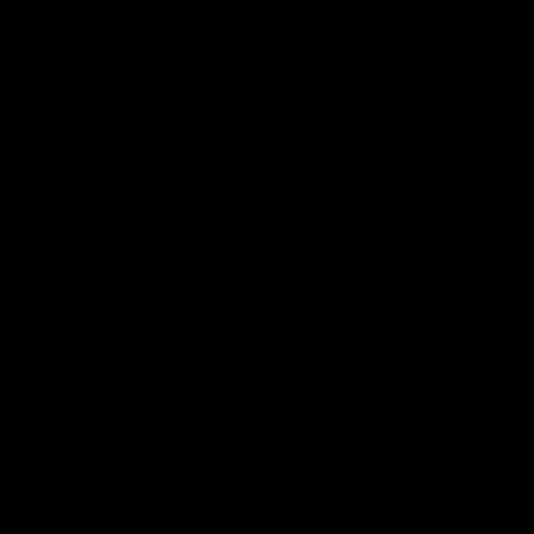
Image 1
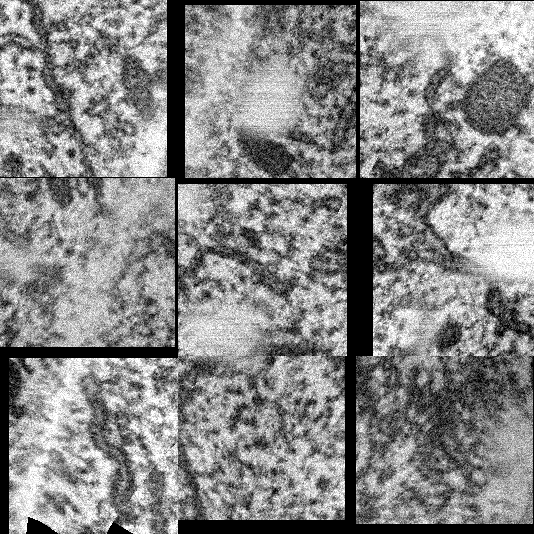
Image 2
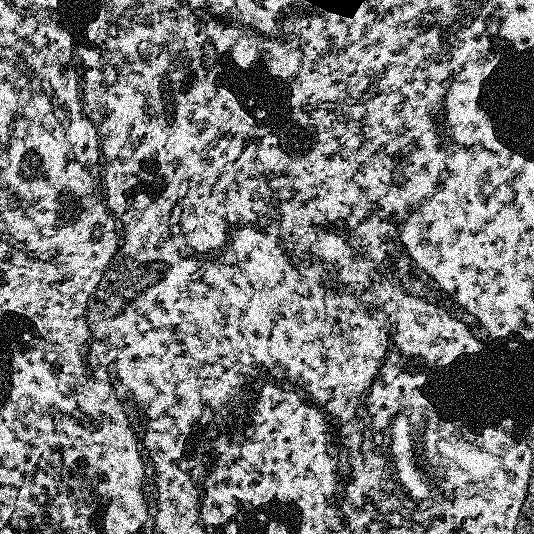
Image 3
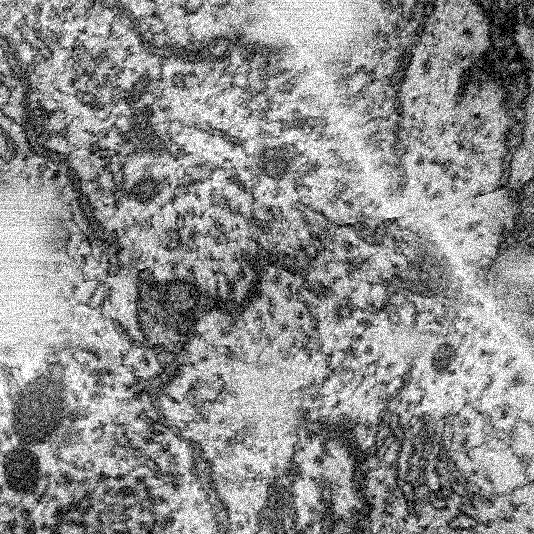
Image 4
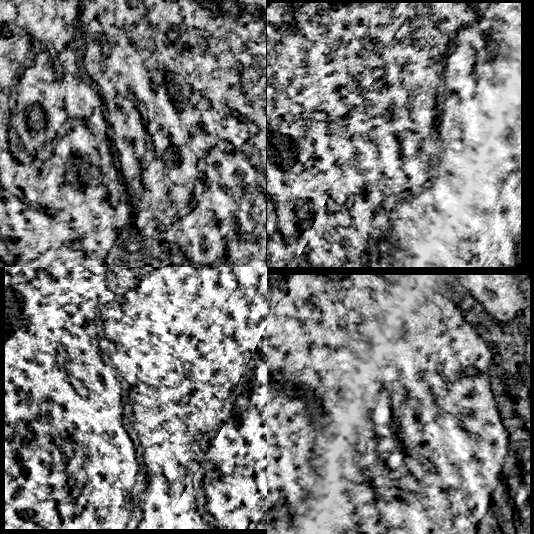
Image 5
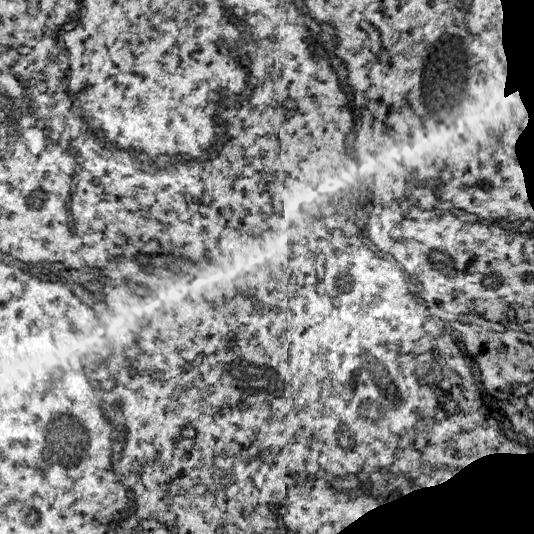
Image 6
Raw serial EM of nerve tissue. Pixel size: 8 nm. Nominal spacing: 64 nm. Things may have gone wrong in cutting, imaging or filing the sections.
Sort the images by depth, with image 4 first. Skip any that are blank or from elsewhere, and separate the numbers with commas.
4, 5, 3, 6, 2

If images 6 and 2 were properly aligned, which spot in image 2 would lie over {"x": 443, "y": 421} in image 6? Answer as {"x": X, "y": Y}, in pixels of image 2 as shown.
{"x": 92, "y": 42}

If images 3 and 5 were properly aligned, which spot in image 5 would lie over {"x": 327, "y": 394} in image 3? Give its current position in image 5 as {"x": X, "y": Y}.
{"x": 313, "y": 370}

